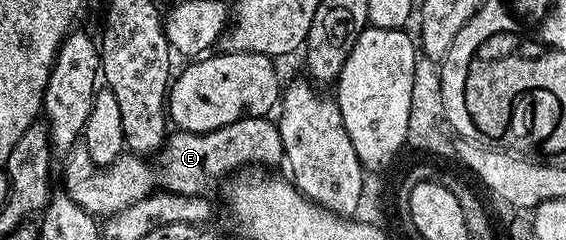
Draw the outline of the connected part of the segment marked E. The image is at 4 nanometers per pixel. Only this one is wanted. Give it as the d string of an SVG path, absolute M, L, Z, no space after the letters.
M270 117L266 118L242 118L241 120L237 120L233 124L225 124L221 128L217 128L216 130L210 130L209 132L205 132L204 134L194 134L193 132L189 132L188 130L180 130L176 129L174 132L168 133L164 143L163 143L163 149L158 151L157 157L154 160L156 162L148 161L146 157L133 154L130 152L125 152L122 154L120 158L116 160L115 163L113 163L112 166L105 166L100 168L97 164L93 164L93 160L89 156L89 152L86 150L86 148L79 144L76 145L75 149L70 151L69 157L71 158L67 162L67 186L65 186L66 193L70 194L71 198L74 202L80 206L81 209L87 211L88 214L92 216L100 216L99 214L103 214L102 216L110 216L115 214L118 210L124 210L129 206L129 204L135 204L137 200L143 200L147 197L149 197L150 194L156 193L158 190L169 190L173 194L184 194L185 196L207 196L210 195L211 185L214 184L214 182L219 182L222 180L223 177L226 176L226 174L234 175L236 172L234 170L239 170L242 168L242 166L251 166L247 168L259 168L255 166L265 166L261 168L271 168L267 166L275 166L284 161L283 156L283 145L281 144L281 132L279 131L278 125Z

